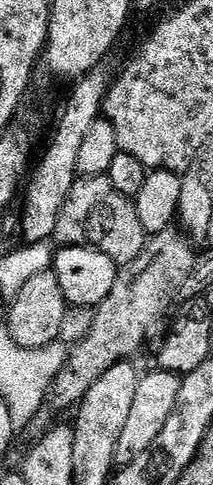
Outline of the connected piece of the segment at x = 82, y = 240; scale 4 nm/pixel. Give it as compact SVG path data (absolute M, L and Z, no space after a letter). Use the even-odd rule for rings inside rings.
M107 177L76 178L73 189L69 189L69 197L65 197L59 210L53 236L60 248L90 247L117 265L133 262L143 252L148 238L138 220L134 202L119 193Z

